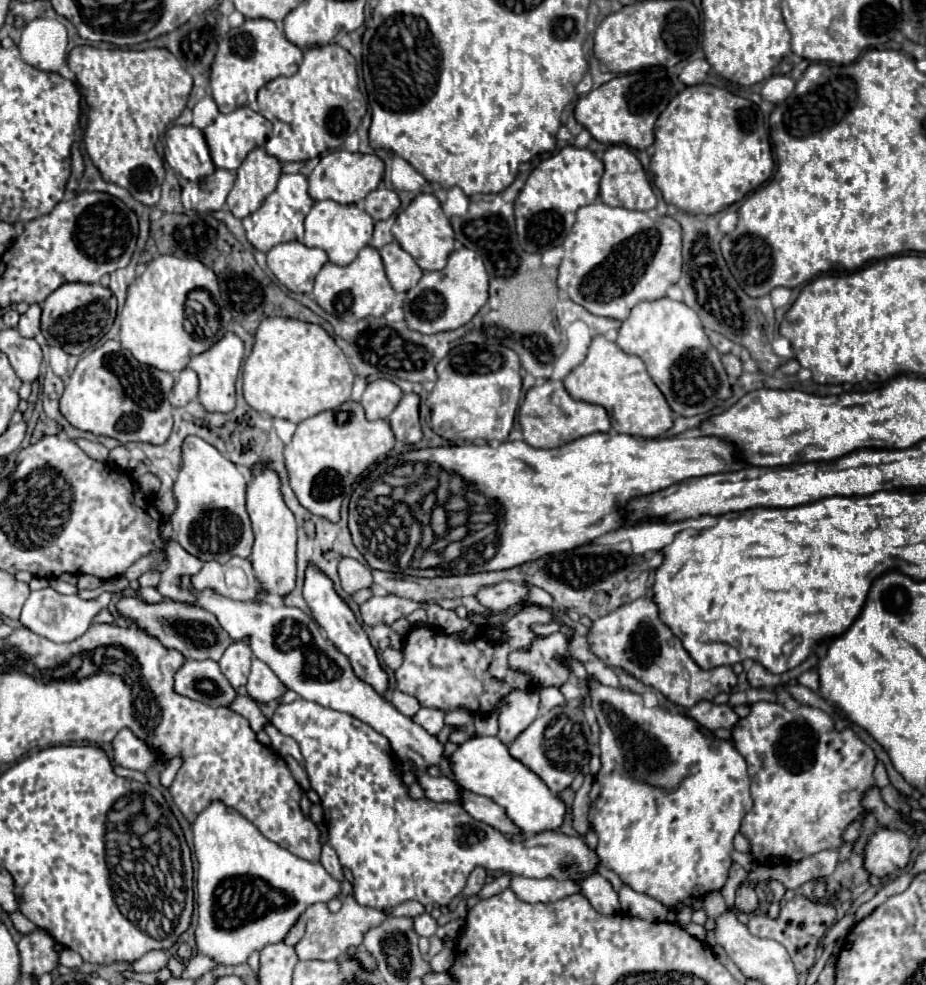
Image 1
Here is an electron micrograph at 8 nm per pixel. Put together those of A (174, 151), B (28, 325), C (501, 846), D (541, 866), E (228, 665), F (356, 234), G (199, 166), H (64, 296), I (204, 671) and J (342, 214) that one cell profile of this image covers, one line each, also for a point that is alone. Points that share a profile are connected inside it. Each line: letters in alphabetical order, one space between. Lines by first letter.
A G
B
C D
E
F J
H
I

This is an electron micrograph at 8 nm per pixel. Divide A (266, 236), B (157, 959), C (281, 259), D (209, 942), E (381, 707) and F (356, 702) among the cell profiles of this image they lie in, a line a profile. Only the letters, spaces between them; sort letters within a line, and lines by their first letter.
A
B
C
D
E F

